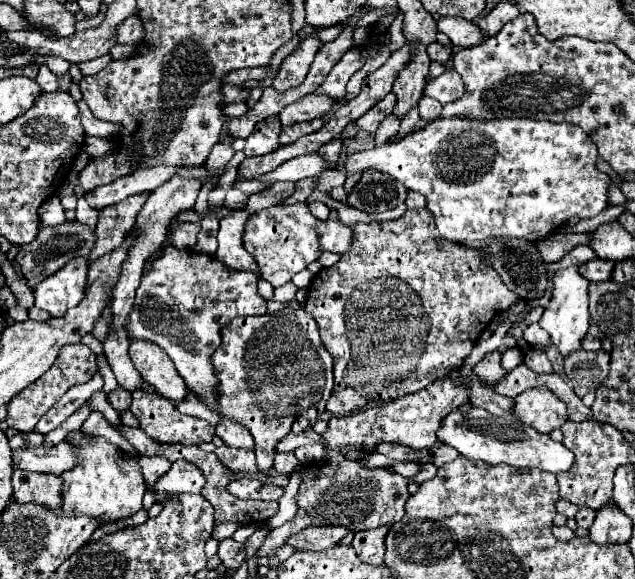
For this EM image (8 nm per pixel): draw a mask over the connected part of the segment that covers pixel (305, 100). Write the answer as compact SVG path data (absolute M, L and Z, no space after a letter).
M309 94L309 96L303 96L301 100L285 106L279 112L279 118L281 118L283 126L291 126L297 122L321 118L321 116L329 114L333 110L333 106L335 106L335 98L331 98L327 94Z

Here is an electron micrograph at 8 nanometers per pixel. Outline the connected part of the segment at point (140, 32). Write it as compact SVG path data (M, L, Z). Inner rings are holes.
M131 16L117 30L117 42L119 44L137 44L143 40L143 36L145 36L145 28L143 28L143 22L139 20L139 16Z

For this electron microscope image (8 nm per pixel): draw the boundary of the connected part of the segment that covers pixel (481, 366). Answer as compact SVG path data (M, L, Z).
M495 350L495 352L487 354L487 356L473 368L473 372L475 372L481 380L485 380L485 382L489 382L489 384L495 384L495 382L499 382L501 378L505 378L505 370L501 368L499 360L501 360L501 352Z

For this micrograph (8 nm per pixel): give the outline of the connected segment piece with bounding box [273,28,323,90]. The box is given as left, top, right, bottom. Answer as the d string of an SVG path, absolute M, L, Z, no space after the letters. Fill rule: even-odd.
M315 28L313 34L307 34L303 38L303 42L283 60L277 76L273 78L273 88L277 90L287 90L293 88L297 84L301 84L309 72L309 66L317 54L317 50L321 48L321 40L317 36L321 28Z

